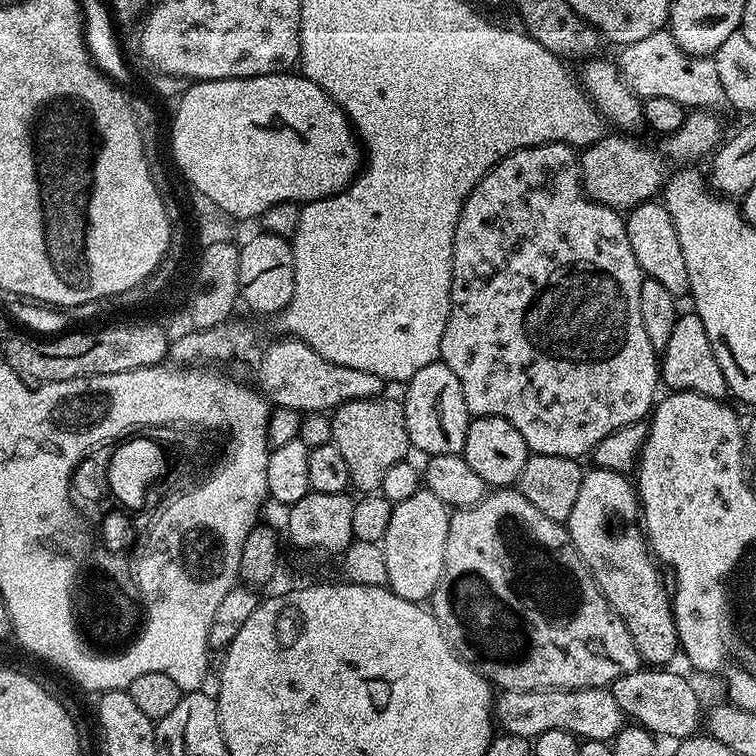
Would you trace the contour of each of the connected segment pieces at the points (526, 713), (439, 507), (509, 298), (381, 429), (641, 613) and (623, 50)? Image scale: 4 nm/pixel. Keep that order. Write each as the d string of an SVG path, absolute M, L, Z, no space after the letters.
M539 688L529 692L501 691L494 700L494 720L510 736L535 738L546 730L566 730L581 741L610 742L624 729L626 717L614 702L614 694L603 688Z
M425 487L406 498L406 502L398 502L392 506L390 526L386 526L382 547L388 575L387 587L398 594L398 598L424 602L438 586L442 578L442 562L446 558L449 515L448 505Z
M561 142L559 144L539 144L533 148L519 148L516 152L511 152L509 156L502 157L496 163L492 171L477 184L473 192L468 193L468 197L464 200L464 205L460 211L458 218L458 226L454 230L454 246L452 247L452 289L450 290L450 314L446 322L446 330L442 334L442 346L440 347L440 360L450 366L450 370L454 370L454 378L458 378L458 382L462 386L462 394L466 398L466 406L469 413L473 417L478 416L497 416L498 418L506 418L506 422L510 422L510 426L514 426L514 430L518 430L518 434L522 434L522 438L526 442L529 453L541 456L542 454L550 454L551 456L561 456L562 458L584 458L591 453L594 446L598 446L598 442L602 442L602 438L606 438L606 434L614 434L614 430L618 430L622 426L630 426L631 424L639 424L651 413L654 407L656 396L656 384L658 388L658 350L654 346L650 346L650 337L646 334L646 326L642 322L642 310L638 306L638 297L642 295L642 282L646 279L643 272L638 266L638 258L634 258L634 250L630 250L630 238L626 234L626 220L619 212L615 212L612 208L602 206L597 200L589 200L584 194L584 183L580 181L580 162L578 159L577 149Z
M399 399L384 400L355 400L346 402L342 407L331 413L332 417L332 443L338 446L339 452L344 455L346 466L350 470L350 485L357 488L360 494L379 493L382 486L382 477L394 466L394 462L405 459L409 455L410 445L406 434L406 418L404 405Z
M593 467L584 473L582 490L578 490L566 527L608 605L630 630L641 661L648 666L668 666L680 652L680 639L670 592L664 589L661 569L648 547L641 520L633 481L625 473Z
M661 30L650 34L650 38L642 38L642 42L623 45L619 49L620 60L618 67L624 81L630 86L630 90L644 100L650 98L674 98L674 102L683 104L688 110L720 110L725 107L726 101L721 79L718 78L717 67L712 56L691 56L684 52L674 40L671 32Z

